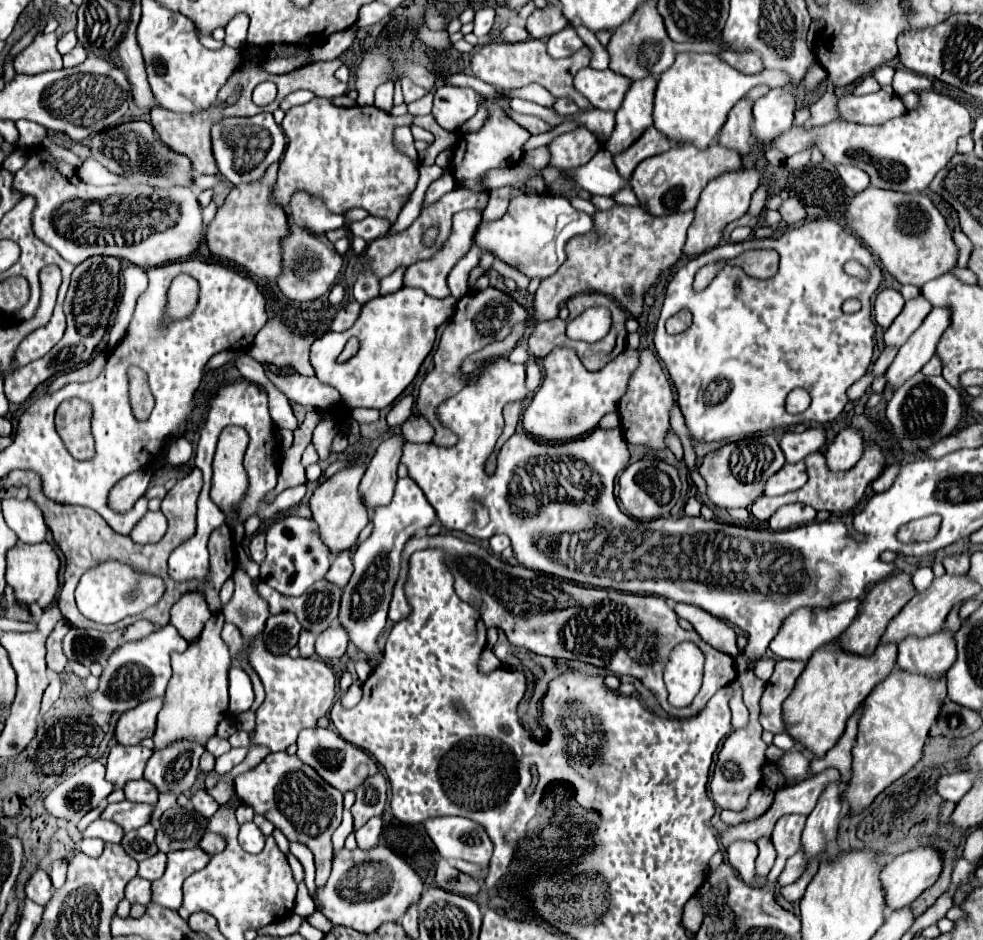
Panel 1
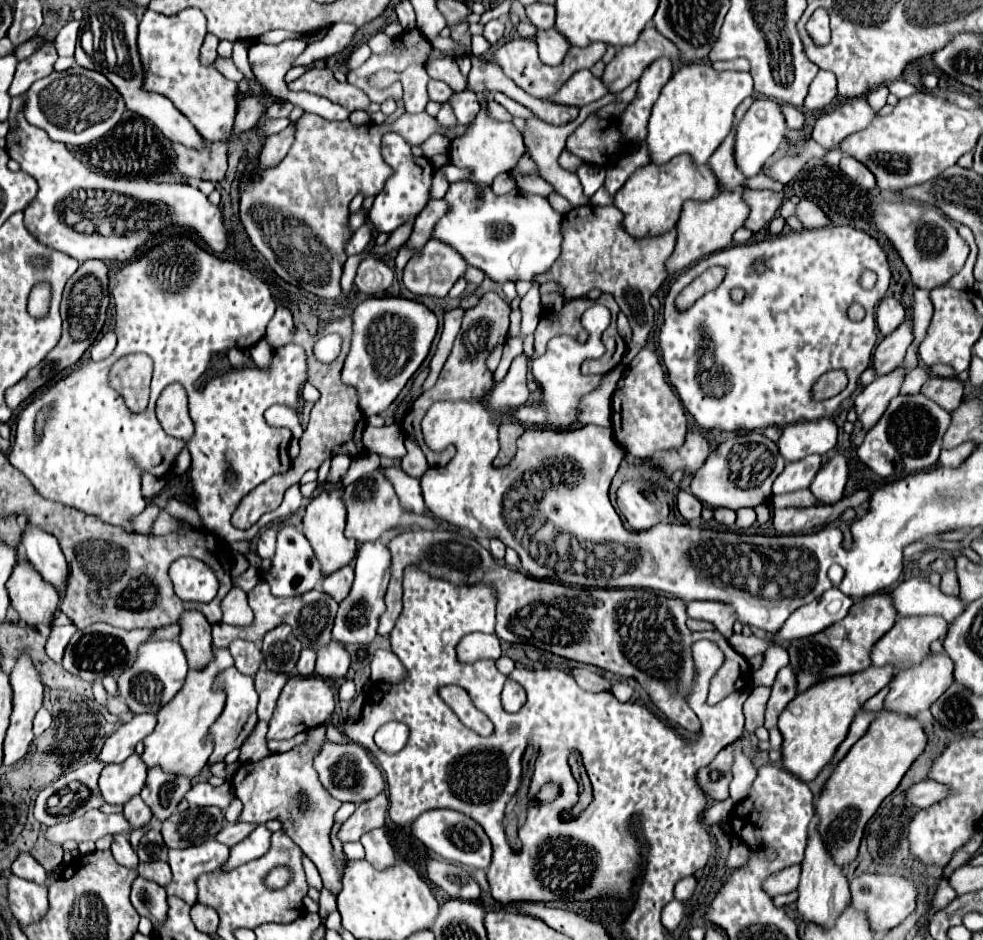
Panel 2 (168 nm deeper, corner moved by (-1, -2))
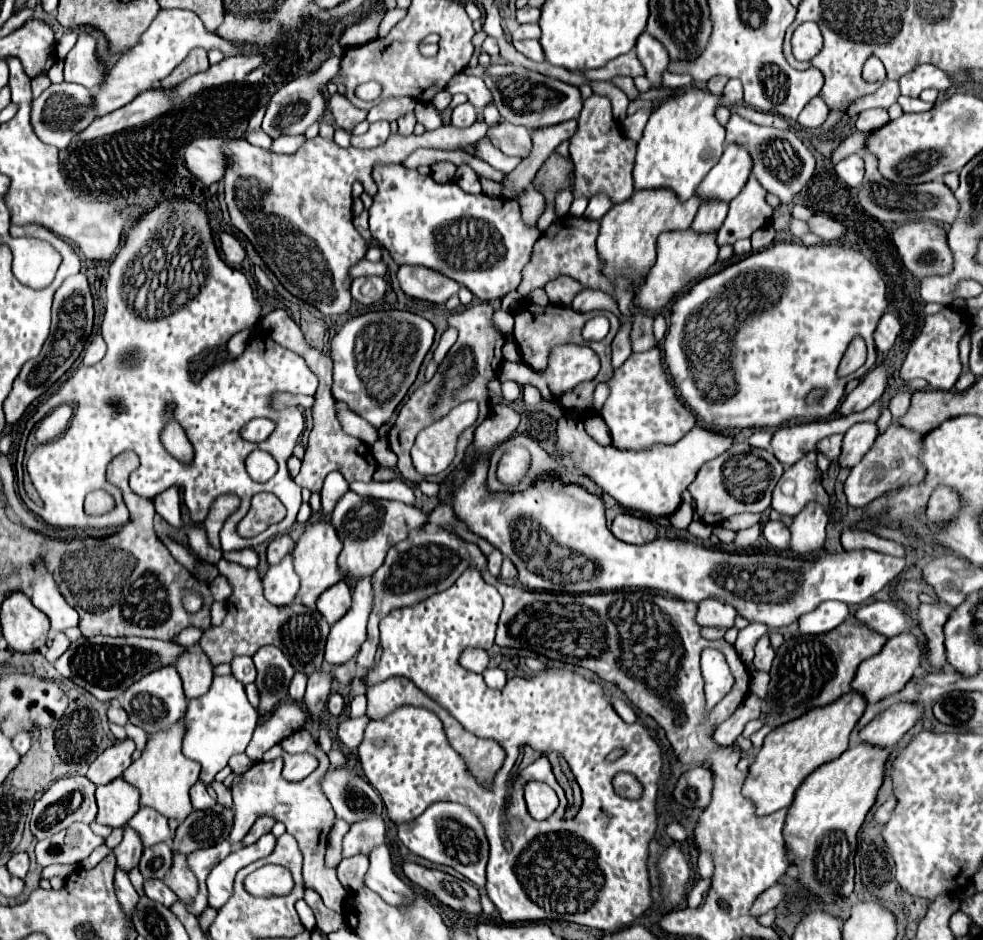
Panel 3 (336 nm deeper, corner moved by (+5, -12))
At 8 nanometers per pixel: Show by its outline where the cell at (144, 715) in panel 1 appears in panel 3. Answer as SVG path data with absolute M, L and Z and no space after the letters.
M125 738L123 742L117 742L103 750L95 762L87 770L87 778L93 784L107 784L113 778L121 776L127 766L131 764L131 754L135 752L135 742L131 738Z

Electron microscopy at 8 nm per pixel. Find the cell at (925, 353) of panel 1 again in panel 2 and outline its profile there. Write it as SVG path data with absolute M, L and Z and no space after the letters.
M899 366L891 374L875 378L869 386L865 386L859 392L859 396L855 398L855 412L865 432L877 424L877 420L883 416L885 408L889 406L891 398L899 394L903 378L905 378L905 372Z

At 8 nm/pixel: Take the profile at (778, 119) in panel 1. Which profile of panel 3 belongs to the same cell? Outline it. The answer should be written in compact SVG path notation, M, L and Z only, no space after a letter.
M727 144L715 170L711 170L711 174L707 174L707 178L699 184L699 198L719 198L731 202L747 184L751 168L753 160L749 150L739 144Z

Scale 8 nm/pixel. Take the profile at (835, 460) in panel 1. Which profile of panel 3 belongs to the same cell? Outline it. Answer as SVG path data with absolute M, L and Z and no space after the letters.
M809 502L795 518L791 528L791 550L799 556L821 550L825 542L825 526L829 522L827 508L819 502Z

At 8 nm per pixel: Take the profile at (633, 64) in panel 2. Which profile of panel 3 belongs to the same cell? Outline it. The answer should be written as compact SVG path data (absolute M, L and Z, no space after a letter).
M593 94L585 100L581 116L579 116L579 126L577 132L571 138L569 154L571 162L575 164L575 184L573 184L573 194L579 196L593 196L597 192L609 194L609 198L617 204L627 200L633 192L633 160L635 160L635 150L637 144L627 140L623 132L613 130L615 128L615 118L611 114L611 100L607 96Z

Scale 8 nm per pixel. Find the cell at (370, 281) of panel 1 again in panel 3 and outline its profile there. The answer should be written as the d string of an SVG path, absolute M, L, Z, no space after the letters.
M365 276L365 278L355 278L351 282L351 296L353 300L369 306L377 300L381 300L385 294L385 280L379 276Z

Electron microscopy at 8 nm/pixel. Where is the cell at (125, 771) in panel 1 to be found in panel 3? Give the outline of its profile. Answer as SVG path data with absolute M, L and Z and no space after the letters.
M115 778L105 786L97 786L97 822L107 824L111 828L119 828L131 820L131 816L139 810L139 790L129 786L123 778Z

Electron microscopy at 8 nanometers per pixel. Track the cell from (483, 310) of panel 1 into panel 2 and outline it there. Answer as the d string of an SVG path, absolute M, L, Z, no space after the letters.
M495 292L483 294L481 300L473 308L465 310L461 334L455 338L453 350L439 374L437 384L431 390L427 390L425 394L421 394L415 400L415 404L411 406L411 410L405 414L405 418L401 420L401 432L407 438L413 438L421 446L430 466L445 466L456 454L456 448L454 445L449 445L443 452L436 453L423 444L425 442L423 434L421 434L423 414L429 410L429 404L433 404L433 402L439 402L439 400L481 400L493 388L493 374L485 366L485 360L489 358L491 350L497 344L503 344L503 340L507 340L509 314L511 314L509 304L503 298L499 298Z

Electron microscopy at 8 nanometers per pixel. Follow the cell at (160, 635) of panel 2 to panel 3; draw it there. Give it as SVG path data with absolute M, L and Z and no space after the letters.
M186 628L183 629L179 635L177 635L177 644L181 644L181 646L195 646L195 644L199 644L199 638L201 638L201 630L195 630L195 628Z

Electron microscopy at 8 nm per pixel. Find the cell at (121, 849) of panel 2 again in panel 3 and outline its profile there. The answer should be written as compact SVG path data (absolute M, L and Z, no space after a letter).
M123 868L115 870L115 892L117 892L117 898L119 898L125 914L131 916L131 910L135 908L135 898L139 898L139 894L133 888L133 884L129 880L129 874Z

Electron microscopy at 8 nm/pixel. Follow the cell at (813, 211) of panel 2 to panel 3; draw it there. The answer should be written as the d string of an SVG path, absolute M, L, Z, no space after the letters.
M815 214L815 216L811 216L811 218L807 220L807 226L809 226L809 230L811 230L813 234L817 234L823 242L839 240L839 238L845 234L845 228L843 228L837 220L833 220L833 218L825 216L825 214Z

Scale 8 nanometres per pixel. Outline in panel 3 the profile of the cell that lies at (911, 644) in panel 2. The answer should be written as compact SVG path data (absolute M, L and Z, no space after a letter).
M903 632L897 634L895 638L889 638L887 644L883 646L883 650L871 658L867 658L859 670L857 676L851 682L851 688L861 692L869 704L879 702L885 696L891 696L899 690L903 690L903 686L915 676L915 672L921 668L921 660L923 660L923 652L919 648L919 640L917 636L913 636L911 632Z

